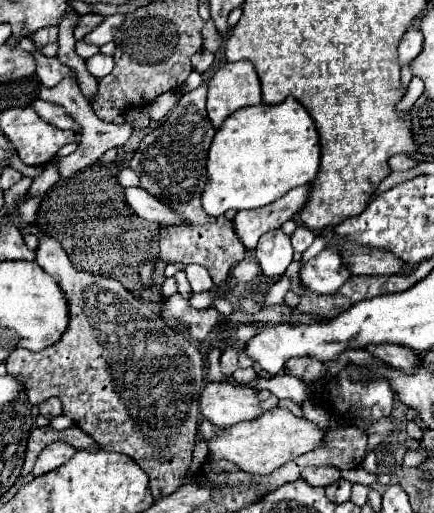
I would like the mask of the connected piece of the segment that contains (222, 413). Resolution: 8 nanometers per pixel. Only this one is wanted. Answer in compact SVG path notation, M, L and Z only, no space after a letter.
M209 382L201 390L201 414L219 428L253 420L261 414L259 390L245 384Z

